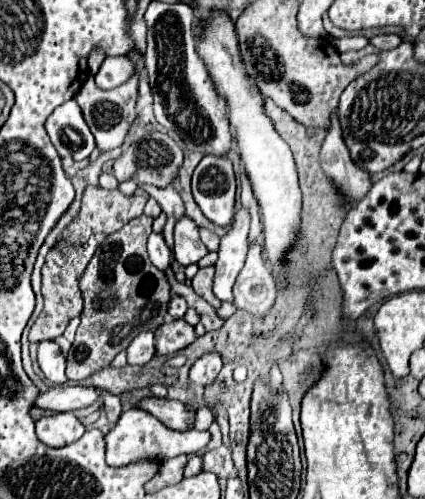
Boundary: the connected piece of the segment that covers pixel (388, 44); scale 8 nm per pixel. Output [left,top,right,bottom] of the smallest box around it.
[370,34,402,50]

